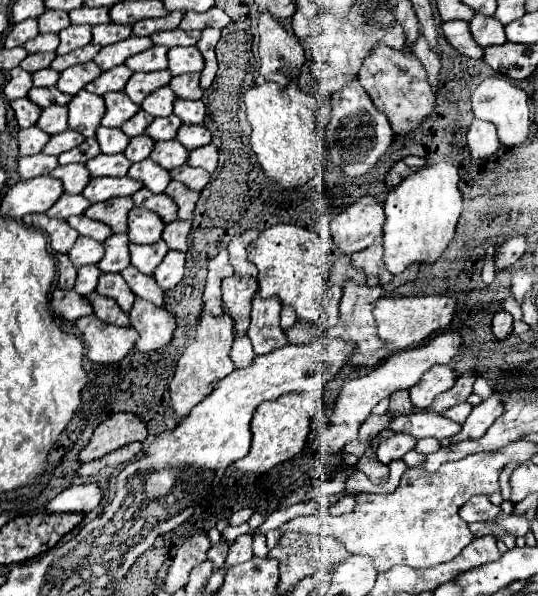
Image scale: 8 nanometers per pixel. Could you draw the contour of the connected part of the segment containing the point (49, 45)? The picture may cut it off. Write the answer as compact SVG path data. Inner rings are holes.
M39 34L37 38L33 38L33 40L23 44L23 48L29 54L35 54L35 52L55 52L57 46L59 46L59 36L57 34Z

